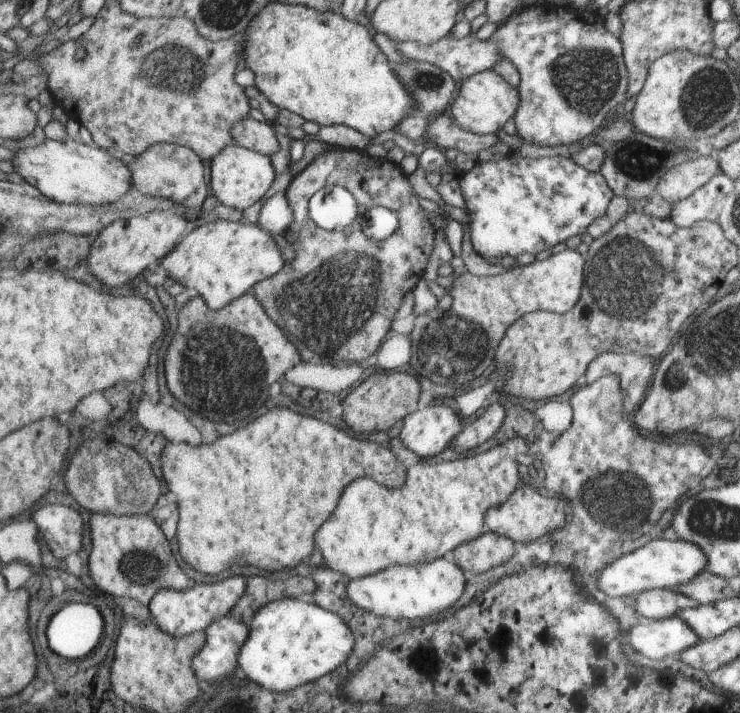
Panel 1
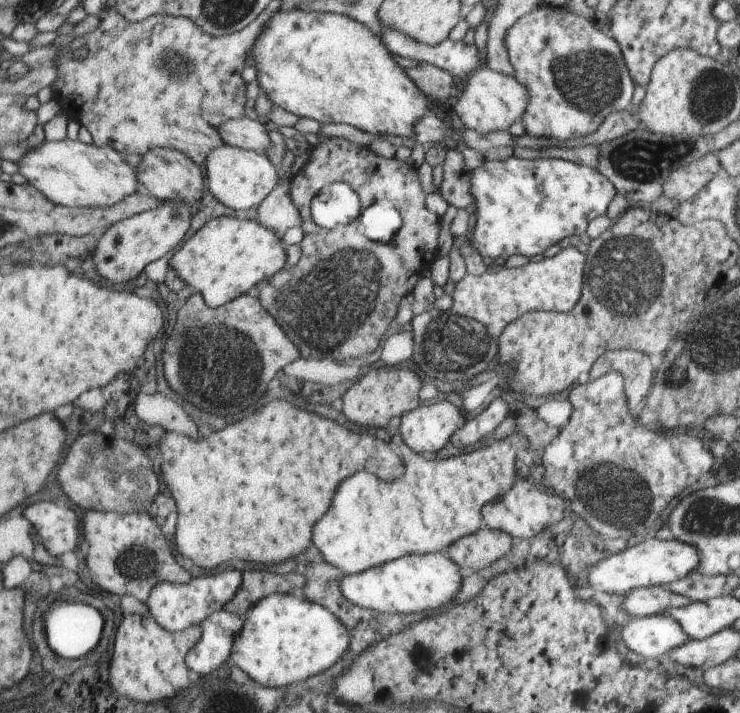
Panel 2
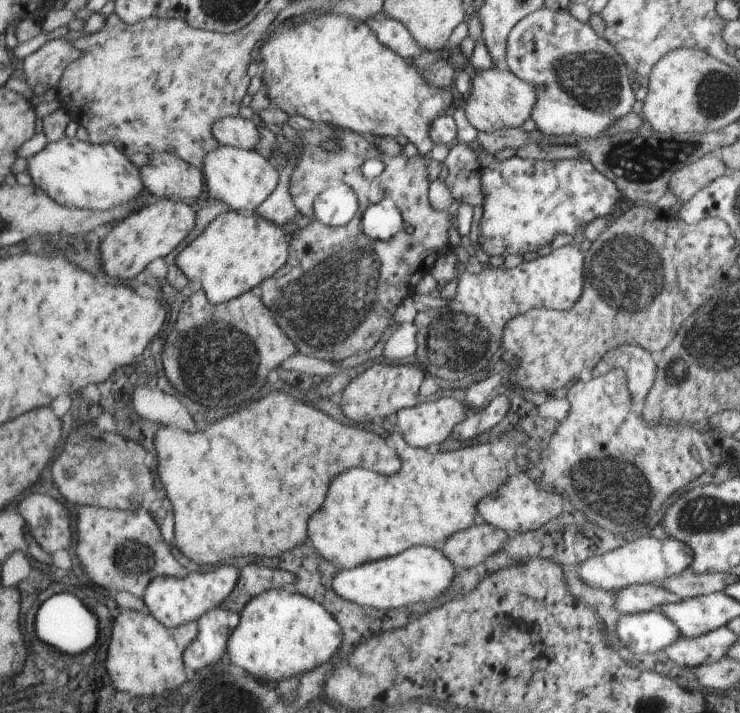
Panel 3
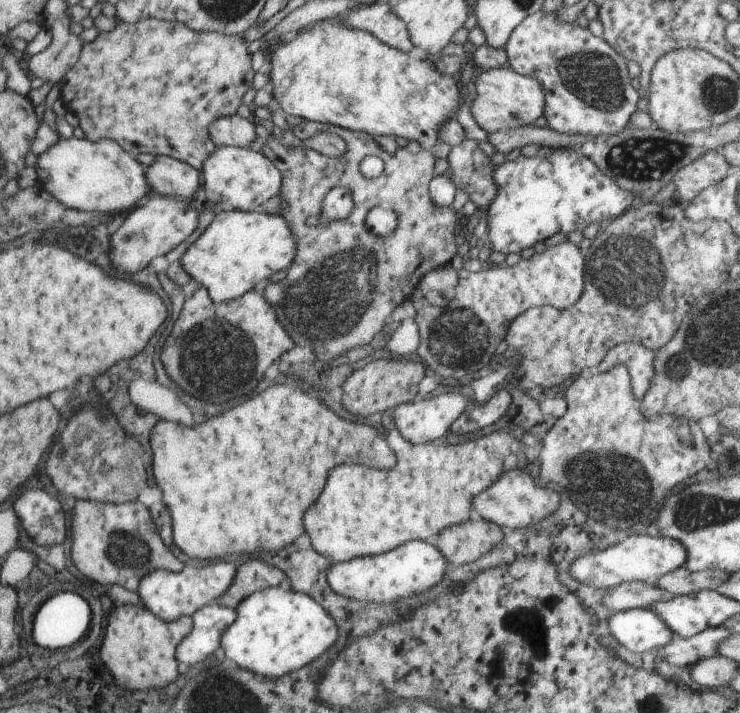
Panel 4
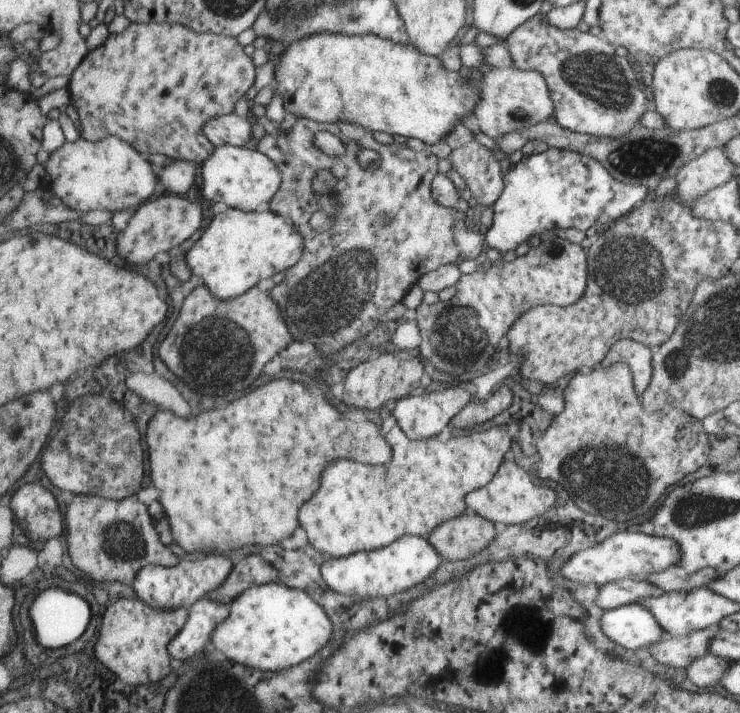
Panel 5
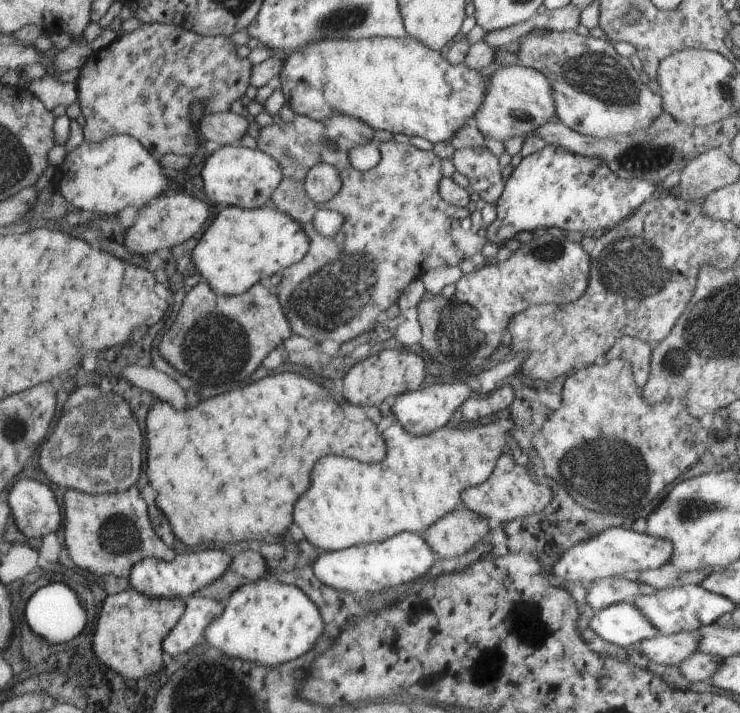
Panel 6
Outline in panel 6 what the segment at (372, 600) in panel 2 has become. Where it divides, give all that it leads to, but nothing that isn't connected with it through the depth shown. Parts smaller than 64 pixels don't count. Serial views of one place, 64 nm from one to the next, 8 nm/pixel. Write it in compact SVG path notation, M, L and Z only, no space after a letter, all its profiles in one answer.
M405 532L384 542L352 546L348 550L336 552L323 552L314 562L314 571L329 587L362 597L367 596L369 592L378 592L385 588L403 584L408 586L418 580L418 576L428 572L436 562L432 551L422 535Z

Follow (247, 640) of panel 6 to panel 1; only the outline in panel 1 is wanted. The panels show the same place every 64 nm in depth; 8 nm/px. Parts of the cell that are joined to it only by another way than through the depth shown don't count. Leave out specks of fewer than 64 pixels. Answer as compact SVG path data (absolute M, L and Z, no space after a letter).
M293 597L265 605L248 624L248 641L241 647L238 666L256 683L274 693L290 692L335 672L352 656L355 636L332 611Z

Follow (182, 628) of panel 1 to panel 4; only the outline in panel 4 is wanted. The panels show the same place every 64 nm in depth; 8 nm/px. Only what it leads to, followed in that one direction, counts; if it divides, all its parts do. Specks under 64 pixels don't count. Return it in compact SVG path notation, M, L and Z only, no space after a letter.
M231 560L207 561L202 566L186 566L184 572L170 572L159 570L144 580L139 590L145 606L150 607L160 618L166 622L178 622L186 616L196 616L198 610L202 610L209 604L216 603L224 597L230 586L233 585L237 574L236 566Z

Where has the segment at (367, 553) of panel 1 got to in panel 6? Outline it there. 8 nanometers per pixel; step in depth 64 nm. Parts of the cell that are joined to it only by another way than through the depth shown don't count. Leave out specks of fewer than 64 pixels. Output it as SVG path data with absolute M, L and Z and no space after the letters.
M502 418L494 420L490 424L477 424L465 428L456 427L444 428L426 436L412 436L408 434L404 427L397 420L384 430L386 434L386 442L390 442L390 458L386 458L386 462L378 462L378 464L362 464L358 460L352 458L340 458L340 456L326 456L322 458L322 462L318 462L318 470L314 470L314 490L310 490L310 494L306 494L306 498L302 498L302 502L298 502L298 522L294 522L302 532L304 532L305 540L310 542L317 549L323 552L336 552L336 550L348 550L352 546L360 546L372 544L372 542L384 542L389 538L396 537L397 534L405 532L413 532L416 534L424 534L430 526L440 521L446 514L450 514L454 510L454 506L460 502L460 494L466 489L472 489L473 486L480 486L493 476L494 469L497 468L497 462L500 460L502 448L506 444L506 430L508 426L512 426L512 420Z

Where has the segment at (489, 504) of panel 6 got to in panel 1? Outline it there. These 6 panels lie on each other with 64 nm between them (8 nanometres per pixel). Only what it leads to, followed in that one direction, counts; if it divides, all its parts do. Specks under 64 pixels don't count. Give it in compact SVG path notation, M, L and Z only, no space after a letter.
M530 485L518 487L518 492L514 493L504 505L497 509L490 509L486 517L486 528L494 534L514 539L519 543L534 543L539 538L547 534L562 530L564 526L564 500L556 500L556 496L542 496L538 494Z

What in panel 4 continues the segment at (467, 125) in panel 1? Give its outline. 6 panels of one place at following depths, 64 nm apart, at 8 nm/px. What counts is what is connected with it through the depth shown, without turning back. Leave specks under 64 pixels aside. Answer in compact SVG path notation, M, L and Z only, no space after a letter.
M508 65L484 70L474 85L476 98L473 100L470 112L476 124L487 134L530 126L535 120L544 116L544 92L538 79L522 76Z

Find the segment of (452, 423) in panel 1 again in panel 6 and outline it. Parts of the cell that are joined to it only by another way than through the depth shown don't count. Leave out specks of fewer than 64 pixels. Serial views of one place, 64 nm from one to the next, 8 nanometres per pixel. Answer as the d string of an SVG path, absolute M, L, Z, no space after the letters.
M432 384L432 386L424 386L415 391L406 391L400 397L396 397L391 412L397 418L406 430L410 430L410 434L432 434L438 428L444 429L450 424L454 413L472 397L472 392L468 388L468 384Z

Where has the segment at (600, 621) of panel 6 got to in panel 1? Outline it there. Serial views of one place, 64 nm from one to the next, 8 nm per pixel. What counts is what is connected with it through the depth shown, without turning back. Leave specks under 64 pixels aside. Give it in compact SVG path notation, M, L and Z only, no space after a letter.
M676 617L636 622L626 634L625 643L639 654L661 661L668 656L677 659L684 650L692 648L701 639L682 619Z

